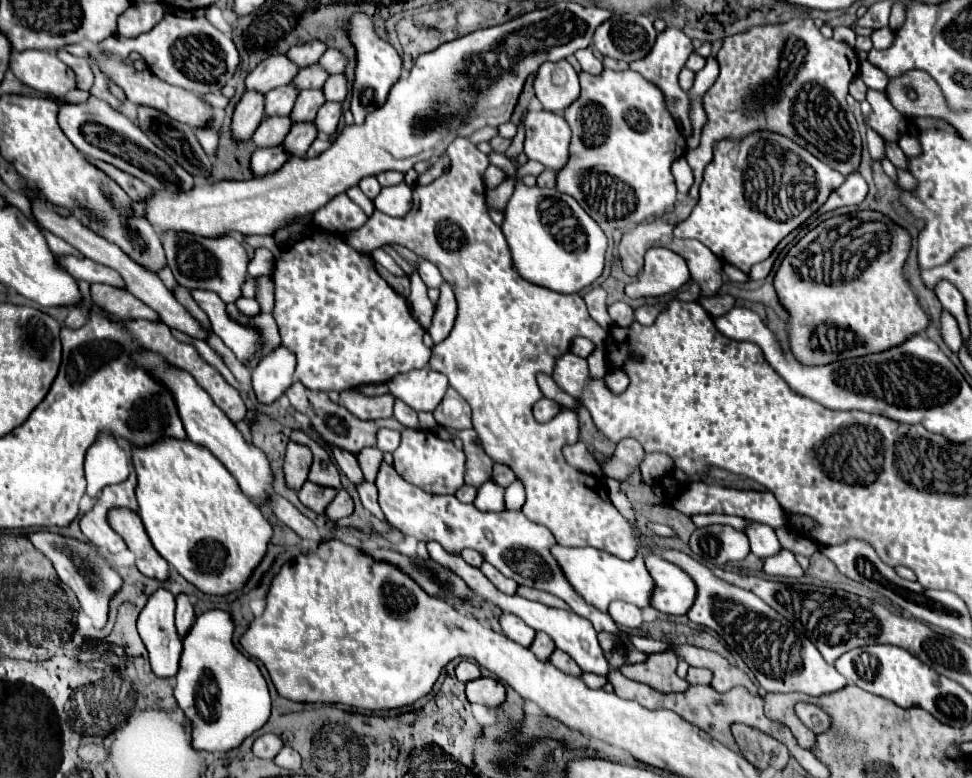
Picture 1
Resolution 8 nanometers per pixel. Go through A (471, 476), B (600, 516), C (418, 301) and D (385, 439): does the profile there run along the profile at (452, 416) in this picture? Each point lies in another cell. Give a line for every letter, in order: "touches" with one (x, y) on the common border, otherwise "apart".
A: touches (462, 430)
B: touches (466, 402)
C: apart
D: apart

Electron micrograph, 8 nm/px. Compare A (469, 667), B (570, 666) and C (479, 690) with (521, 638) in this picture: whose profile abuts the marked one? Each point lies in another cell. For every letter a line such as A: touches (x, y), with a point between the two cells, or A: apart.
A: apart
B: apart
C: apart

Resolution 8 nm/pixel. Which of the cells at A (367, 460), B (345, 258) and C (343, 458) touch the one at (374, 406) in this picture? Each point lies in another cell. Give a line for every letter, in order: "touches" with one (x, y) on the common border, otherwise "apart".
A: apart
B: touches (348, 389)
C: apart

